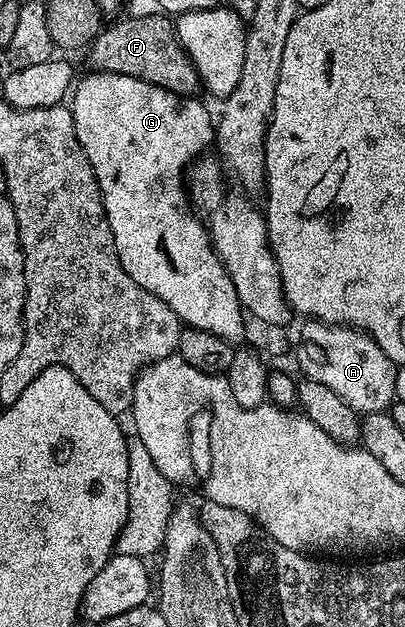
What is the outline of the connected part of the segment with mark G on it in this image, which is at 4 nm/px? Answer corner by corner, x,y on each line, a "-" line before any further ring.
89,72
72,91
71,109
75,136
95,172
105,205
105,219
111,228
123,272
127,272
139,288
147,288
147,292
159,296
159,300
163,300
186,327
194,326
237,344
245,334
247,315
241,308
235,284
231,284
231,276
209,239
206,223
202,219
200,222
189,211
191,202
185,183
187,171
191,163
200,159
208,151
205,149
208,146
210,149
215,142
214,115
209,115
208,108
197,100
193,96
172,94
143,80
135,80
135,76

